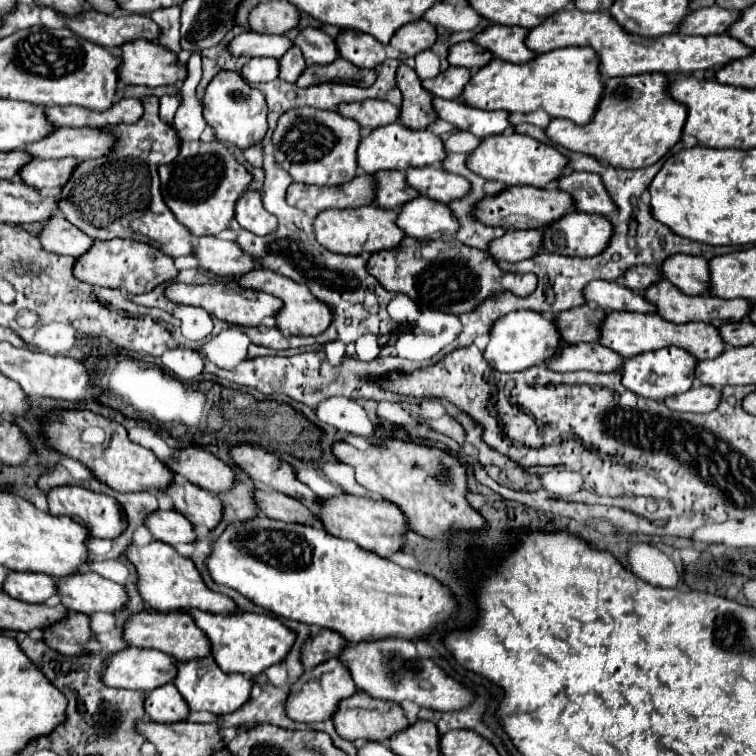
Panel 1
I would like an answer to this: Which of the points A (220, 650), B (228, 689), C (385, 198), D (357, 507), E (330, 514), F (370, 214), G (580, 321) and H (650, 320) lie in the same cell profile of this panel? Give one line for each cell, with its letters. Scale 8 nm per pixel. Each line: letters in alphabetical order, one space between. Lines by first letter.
A
B
C
D E
F
G
H

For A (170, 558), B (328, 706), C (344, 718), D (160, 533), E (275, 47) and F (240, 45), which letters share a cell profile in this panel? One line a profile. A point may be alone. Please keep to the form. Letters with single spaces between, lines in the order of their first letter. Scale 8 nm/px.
A
B
C
D
E F

